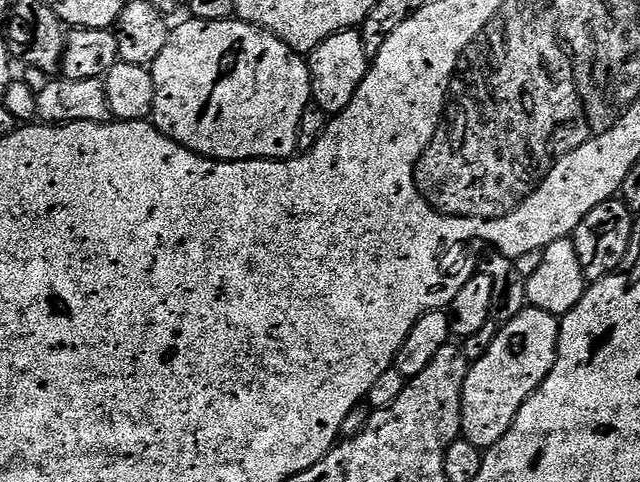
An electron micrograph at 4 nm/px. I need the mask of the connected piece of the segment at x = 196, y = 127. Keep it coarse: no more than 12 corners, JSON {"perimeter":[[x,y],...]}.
{"perimeter":[[185,18],[150,65],[153,127],[208,159],[290,159],[305,56]]}

